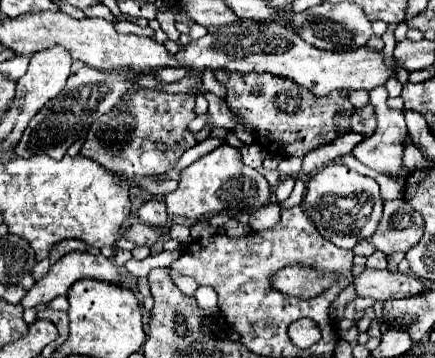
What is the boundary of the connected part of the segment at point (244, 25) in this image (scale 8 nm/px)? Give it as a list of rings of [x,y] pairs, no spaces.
[[[239,20],[229,26],[219,28],[213,34],[207,34],[195,42],[189,42],[183,50],[175,54],[179,62],[185,62],[181,68],[161,68],[157,70],[157,80],[161,84],[173,84],[193,72],[203,74],[203,70],[211,68],[229,70],[229,72],[269,72],[273,76],[291,78],[299,86],[311,90],[315,96],[325,96],[333,90],[373,90],[387,82],[393,76],[393,70],[387,68],[383,60],[383,52],[375,52],[371,48],[357,48],[349,52],[325,52],[317,50],[311,44],[303,42],[297,34],[287,30],[281,22],[257,22],[257,20]]]

